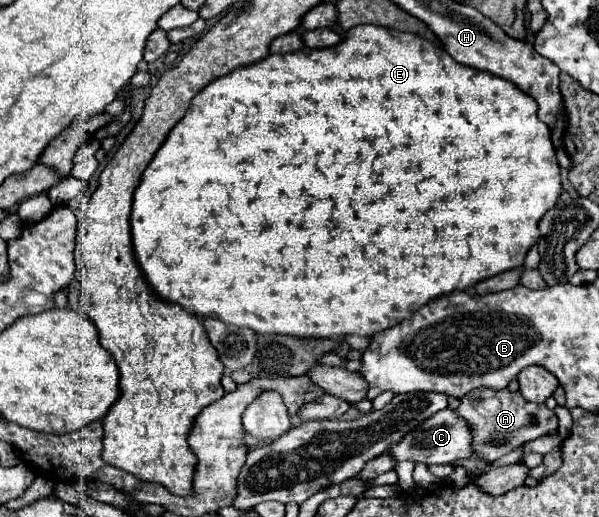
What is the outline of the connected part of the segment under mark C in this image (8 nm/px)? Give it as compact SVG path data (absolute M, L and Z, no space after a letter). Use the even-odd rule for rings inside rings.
M445 408L437 414L433 414L431 418L427 418L421 426L417 426L417 430L411 430L409 434L405 434L405 438L401 438L401 442L397 442L397 446L389 446L389 454L393 454L393 458L397 462L411 460L415 464L423 462L427 466L431 466L431 464L451 464L453 460L473 456L471 434L469 434L469 428L467 428L465 420L461 420L451 408Z

